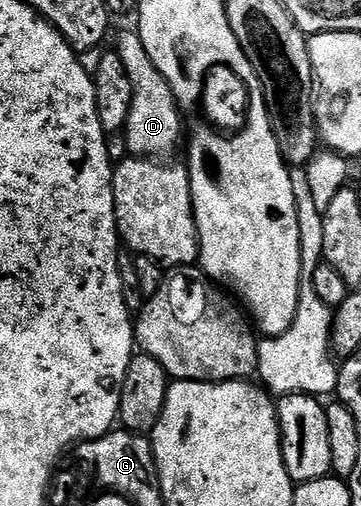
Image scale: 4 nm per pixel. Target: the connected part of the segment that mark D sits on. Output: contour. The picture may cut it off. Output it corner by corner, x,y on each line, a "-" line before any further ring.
129,29
117,39
115,54
123,61
123,69
127,69
127,77
131,77
131,113
125,122
123,132
129,155
133,157
144,157
146,159
157,159
158,157
169,157
177,147
177,142
182,142
181,115
182,108
177,106
177,99
173,95
171,85
155,69
155,61
151,61
147,48
143,45
141,36
136,30

